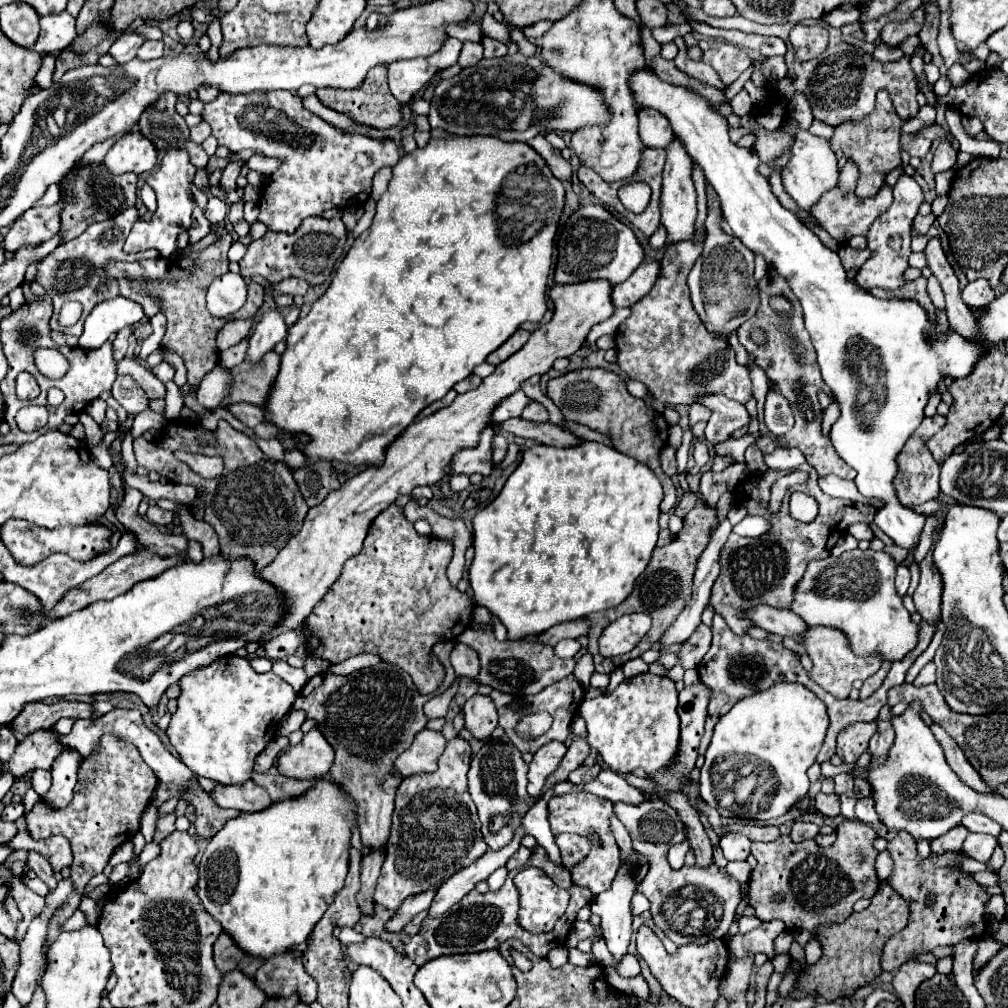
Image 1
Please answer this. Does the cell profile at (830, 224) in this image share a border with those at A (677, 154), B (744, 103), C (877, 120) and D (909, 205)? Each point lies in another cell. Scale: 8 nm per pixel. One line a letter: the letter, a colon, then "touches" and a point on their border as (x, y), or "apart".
A: apart
B: apart
C: touches (858, 179)
D: touches (882, 211)

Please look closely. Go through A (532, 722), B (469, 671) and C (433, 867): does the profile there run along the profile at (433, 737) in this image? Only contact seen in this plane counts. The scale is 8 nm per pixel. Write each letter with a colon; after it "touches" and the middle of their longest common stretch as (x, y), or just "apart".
A: apart
B: apart
C: touches (436, 764)

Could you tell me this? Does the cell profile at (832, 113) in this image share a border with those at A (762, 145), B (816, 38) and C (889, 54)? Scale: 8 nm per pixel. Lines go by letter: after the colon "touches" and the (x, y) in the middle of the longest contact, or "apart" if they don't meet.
A: apart
B: touches (817, 56)
C: touches (886, 61)

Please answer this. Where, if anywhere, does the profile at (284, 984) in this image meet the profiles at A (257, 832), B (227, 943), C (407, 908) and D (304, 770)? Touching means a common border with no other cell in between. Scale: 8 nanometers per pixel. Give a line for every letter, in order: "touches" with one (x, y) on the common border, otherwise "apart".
A: touches (276, 954)
B: touches (259, 967)
C: apart
D: apart

